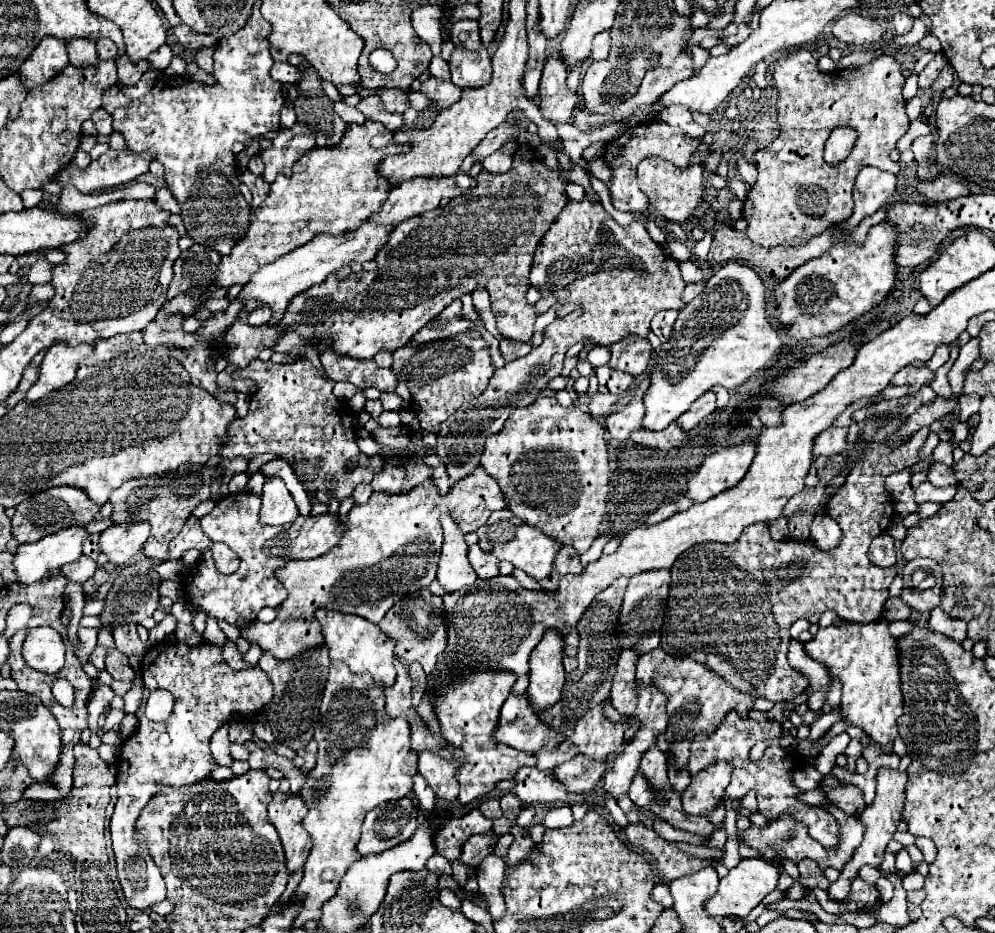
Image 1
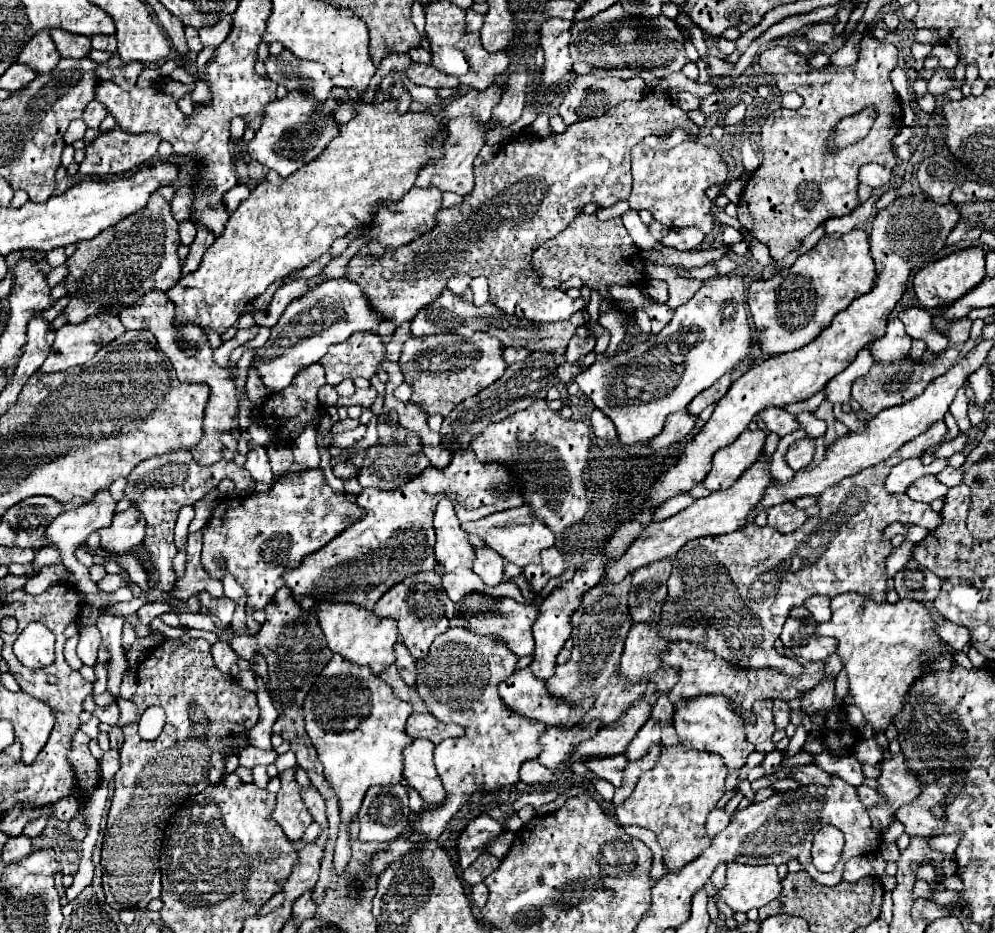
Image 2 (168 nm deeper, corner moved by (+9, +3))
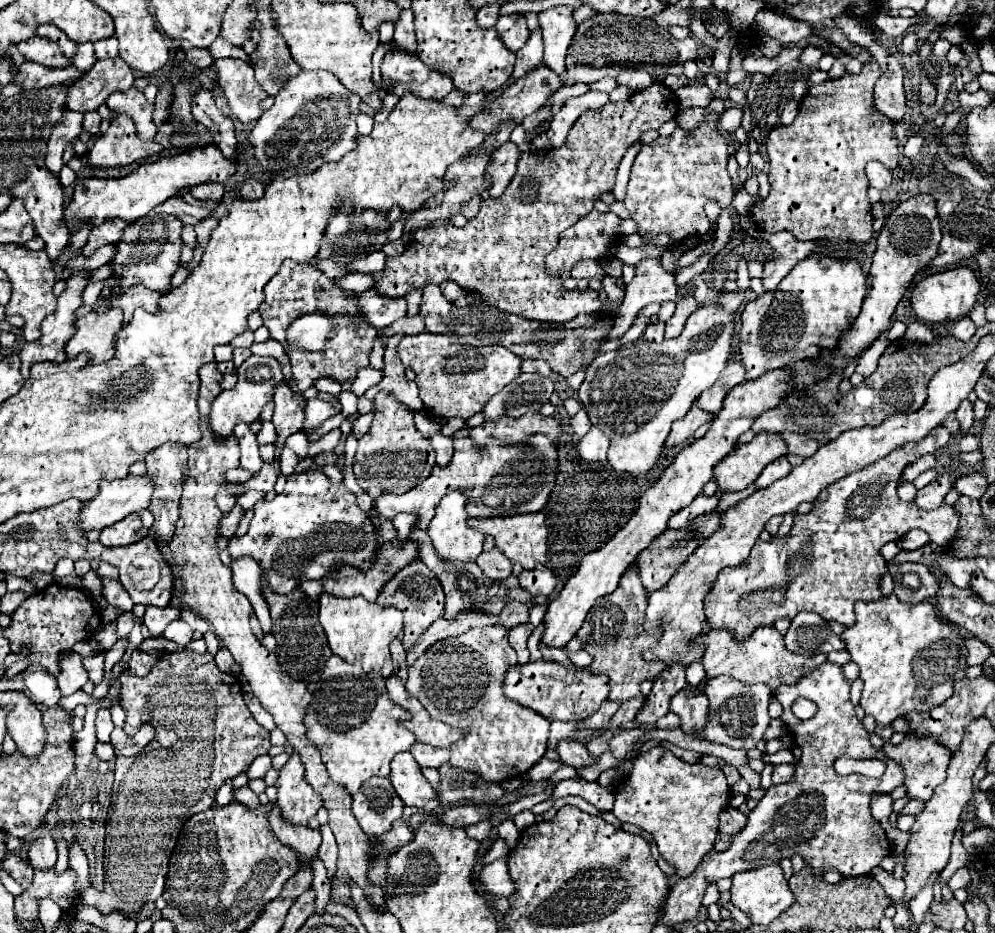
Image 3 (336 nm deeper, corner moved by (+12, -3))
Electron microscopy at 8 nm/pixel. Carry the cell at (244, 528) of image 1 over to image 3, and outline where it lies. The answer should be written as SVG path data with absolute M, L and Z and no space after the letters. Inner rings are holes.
M309 469L299 475L289 475L283 493L279 493L273 501L257 501L253 511L255 515L249 523L247 533L243 537L229 537L227 551L233 559L239 559L243 555L253 557L259 563L271 591L285 595L305 579L327 577L339 561L361 565L361 569L367 569L373 561L377 541L371 535L373 527L369 515L359 509L355 495L345 485L331 485L321 469Z

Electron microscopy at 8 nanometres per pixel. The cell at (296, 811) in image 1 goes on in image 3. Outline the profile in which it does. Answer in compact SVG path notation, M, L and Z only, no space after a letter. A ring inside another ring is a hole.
M293 753L279 771L279 779L275 783L279 791L277 805L281 809L281 817L291 825L307 825L321 805L321 797L311 789L303 773L303 763L299 755Z

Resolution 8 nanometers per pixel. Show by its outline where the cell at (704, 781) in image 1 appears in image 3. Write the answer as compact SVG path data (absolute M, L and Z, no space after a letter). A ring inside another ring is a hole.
M651 747L649 751L641 753L635 759L629 775L615 789L613 813L621 823L633 823L647 831L655 839L661 857L675 867L677 871L675 875L687 877L695 871L703 855L713 851L717 839L717 817L727 805L729 805L729 785L721 769L713 769L703 763L685 763L679 757L675 757L669 749Z

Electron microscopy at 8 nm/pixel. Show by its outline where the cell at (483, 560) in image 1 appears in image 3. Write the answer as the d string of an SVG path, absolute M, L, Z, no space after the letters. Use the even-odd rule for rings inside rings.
M497 547L491 549L491 551L483 551L477 557L475 563L481 567L481 571L485 575L489 575L489 579L497 579L497 581L507 579L511 575L511 569L513 569L513 565L509 563L509 559Z

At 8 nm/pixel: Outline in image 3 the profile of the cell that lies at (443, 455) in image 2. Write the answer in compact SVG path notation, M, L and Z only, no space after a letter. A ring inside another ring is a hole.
M437 433L435 437L431 437L431 445L433 445L435 453L437 453L437 465L445 467L451 461L451 457L453 457L453 443L451 443L451 439L443 437L441 433Z

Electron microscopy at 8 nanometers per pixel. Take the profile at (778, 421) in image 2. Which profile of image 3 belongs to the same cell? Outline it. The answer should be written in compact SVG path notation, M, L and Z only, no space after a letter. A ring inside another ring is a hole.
M781 431L777 435L781 435L781 439L785 439L789 455L811 457L819 449L819 443L815 439L809 439L807 435L793 435L793 431Z

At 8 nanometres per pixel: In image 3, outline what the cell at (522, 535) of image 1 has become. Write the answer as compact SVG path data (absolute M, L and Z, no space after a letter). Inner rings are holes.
M525 513L525 515L491 517L491 519L469 519L467 523L475 531L493 535L497 549L501 549L503 555L511 563L519 563L523 569L533 569L537 563L545 563L545 559L547 559L547 527L545 527L543 513Z

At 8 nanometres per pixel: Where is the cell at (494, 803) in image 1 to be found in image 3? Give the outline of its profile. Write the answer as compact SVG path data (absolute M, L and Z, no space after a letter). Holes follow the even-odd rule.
M505 819L505 821L501 821L501 825L497 827L497 833L499 833L501 837L507 837L507 839L509 839L509 849L517 845L517 841L519 841L519 835L521 835L521 831L515 827L515 823L513 823L511 819Z

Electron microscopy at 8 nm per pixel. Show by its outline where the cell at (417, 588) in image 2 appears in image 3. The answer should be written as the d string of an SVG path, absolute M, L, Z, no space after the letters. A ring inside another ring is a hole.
M415 561L411 565L407 565L405 569L401 569L381 591L377 603L381 607L397 607L399 611L403 611L405 615L405 623L403 623L403 647L411 649L415 645L415 641L419 639L419 635L437 619L445 613L445 593L443 587L439 583L439 579L427 569L427 565L423 561Z

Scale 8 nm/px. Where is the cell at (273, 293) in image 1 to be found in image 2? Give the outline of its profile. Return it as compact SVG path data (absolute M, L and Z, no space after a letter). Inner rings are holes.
M412 187L410 193L402 201L398 201L396 205L378 209L376 219L374 219L374 227L364 229L364 233L360 237L376 239L384 247L400 247L400 245L414 241L418 235L428 233L436 225L436 213L442 209L442 195L444 195L444 191L440 191L436 187L434 189L432 187L430 189Z

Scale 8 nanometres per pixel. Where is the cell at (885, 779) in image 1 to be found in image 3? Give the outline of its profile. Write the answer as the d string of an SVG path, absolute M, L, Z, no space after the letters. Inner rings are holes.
M905 739L903 743L899 745L891 745L891 743L885 743L883 745L883 751L889 759L893 759L895 763L901 765L903 773L905 773L905 789L907 789L907 799L921 799L921 801L927 801L931 795L933 795L933 789L945 781L945 771L947 771L947 765L949 765L949 759L951 759L951 753L947 751L947 747L939 745L935 739Z

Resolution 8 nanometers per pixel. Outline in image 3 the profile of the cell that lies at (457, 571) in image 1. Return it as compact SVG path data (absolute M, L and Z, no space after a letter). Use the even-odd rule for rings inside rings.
M453 491L441 499L441 503L435 509L435 517L429 523L427 529L435 551L443 563L475 563L477 555L483 551L483 539L485 533L471 531L467 527L467 513L465 513L465 495L459 491Z

